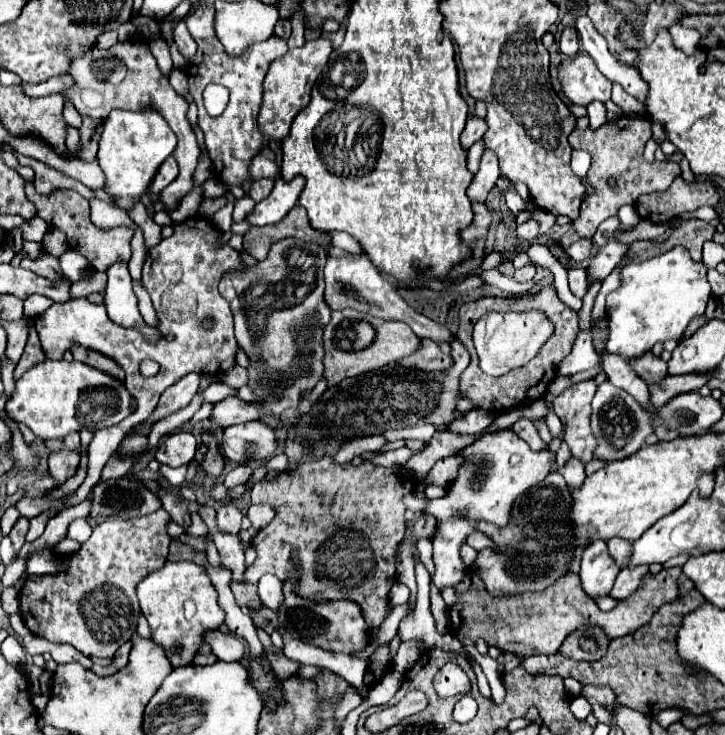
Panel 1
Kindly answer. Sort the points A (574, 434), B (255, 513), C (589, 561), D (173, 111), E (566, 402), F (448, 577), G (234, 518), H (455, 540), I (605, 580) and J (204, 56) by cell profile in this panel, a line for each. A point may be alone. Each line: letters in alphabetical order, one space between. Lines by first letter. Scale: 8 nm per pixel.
A E
B
C I
D
F H
G
J

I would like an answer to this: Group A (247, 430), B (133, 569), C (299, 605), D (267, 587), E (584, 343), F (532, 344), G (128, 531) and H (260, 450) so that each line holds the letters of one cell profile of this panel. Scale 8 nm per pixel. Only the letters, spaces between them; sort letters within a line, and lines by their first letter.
A H
B G
C
D
E
F

